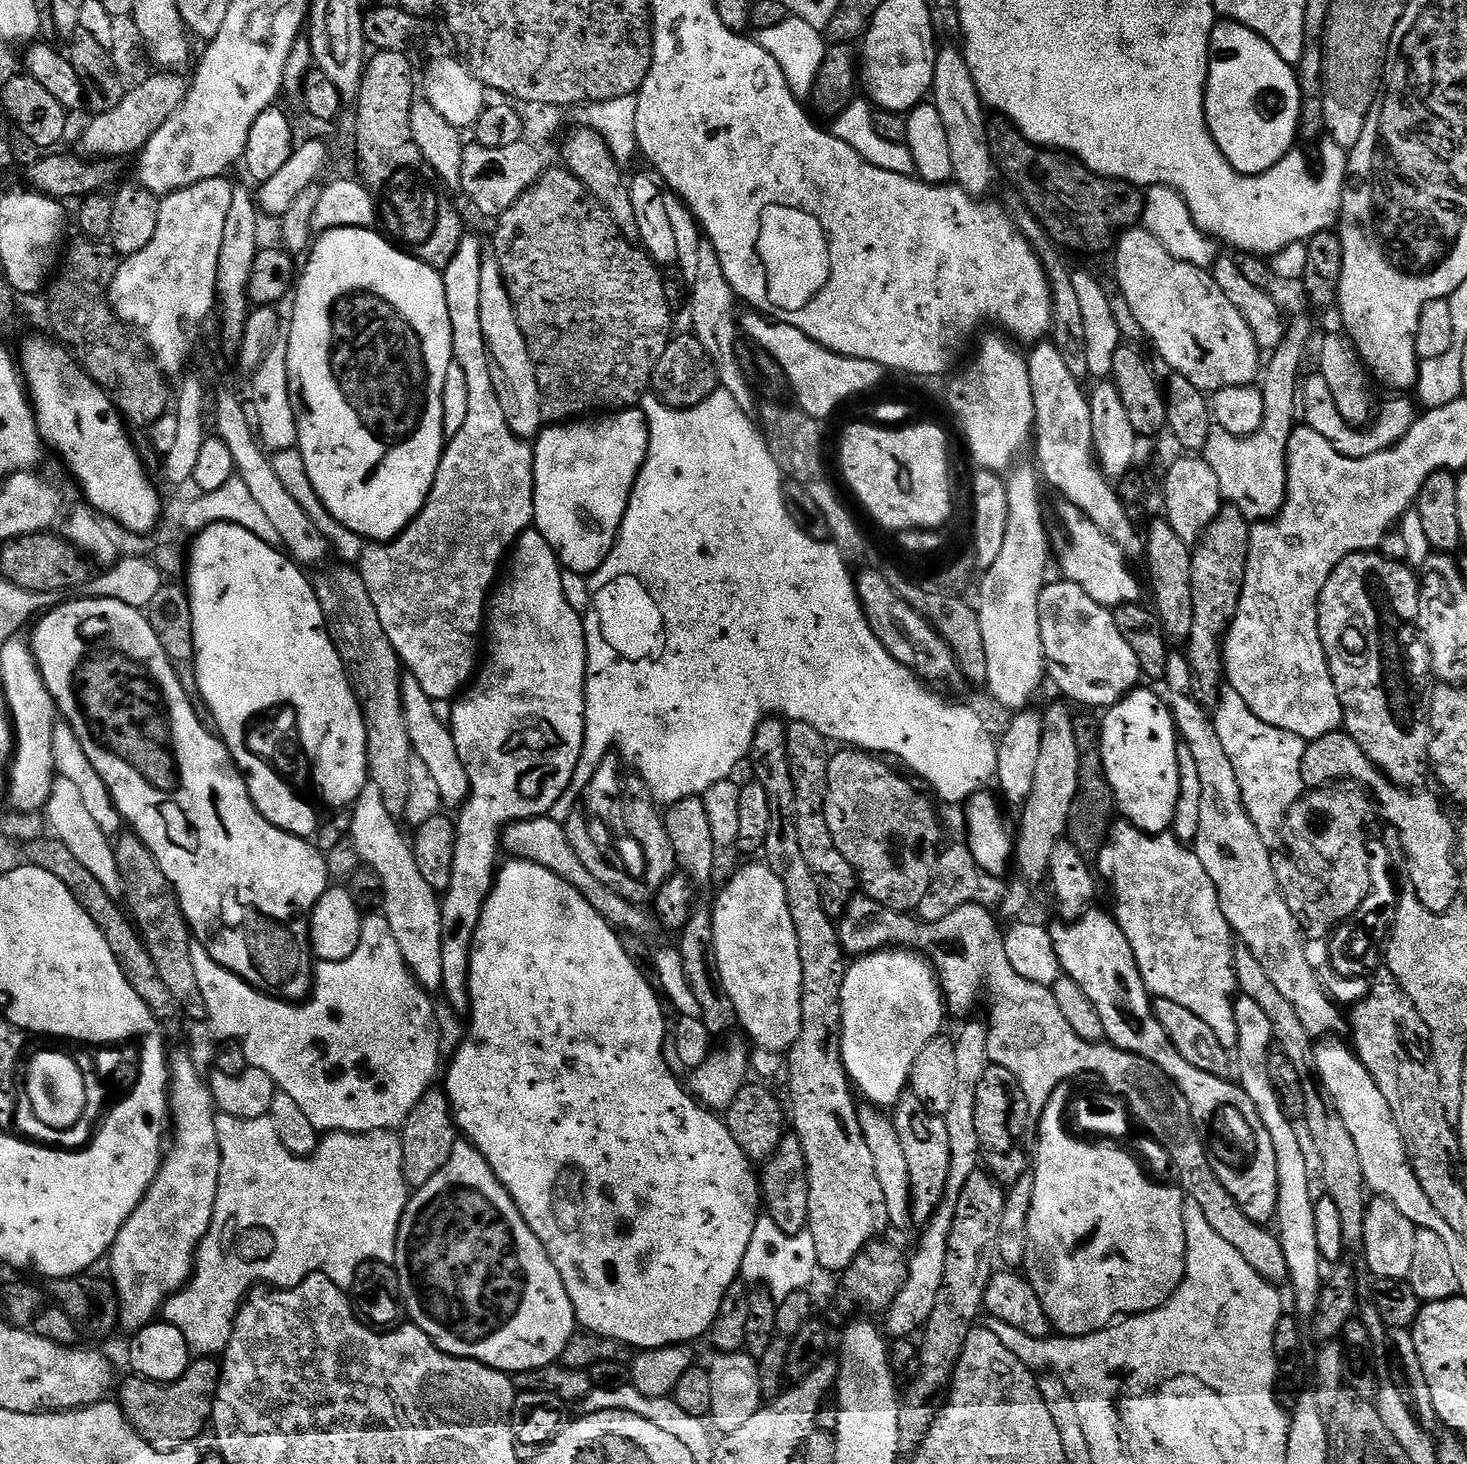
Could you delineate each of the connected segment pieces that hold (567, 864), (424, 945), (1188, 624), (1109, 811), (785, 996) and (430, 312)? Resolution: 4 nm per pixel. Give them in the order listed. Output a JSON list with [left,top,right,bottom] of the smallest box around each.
[[502,815,653,937],[350,783,442,994],[1146,518,1194,642],[1067,715,1118,858],[712,863,802,1054],[287,228,454,542]]

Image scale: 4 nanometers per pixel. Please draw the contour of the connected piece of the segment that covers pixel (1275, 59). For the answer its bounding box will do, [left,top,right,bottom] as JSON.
[1204,19,1302,176]

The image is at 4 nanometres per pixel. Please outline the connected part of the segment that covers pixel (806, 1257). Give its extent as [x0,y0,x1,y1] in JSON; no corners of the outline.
[740,1214,818,1301]

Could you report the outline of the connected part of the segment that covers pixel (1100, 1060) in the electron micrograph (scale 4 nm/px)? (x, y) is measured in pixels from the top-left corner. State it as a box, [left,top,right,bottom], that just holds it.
[838,894,1288,1285]

